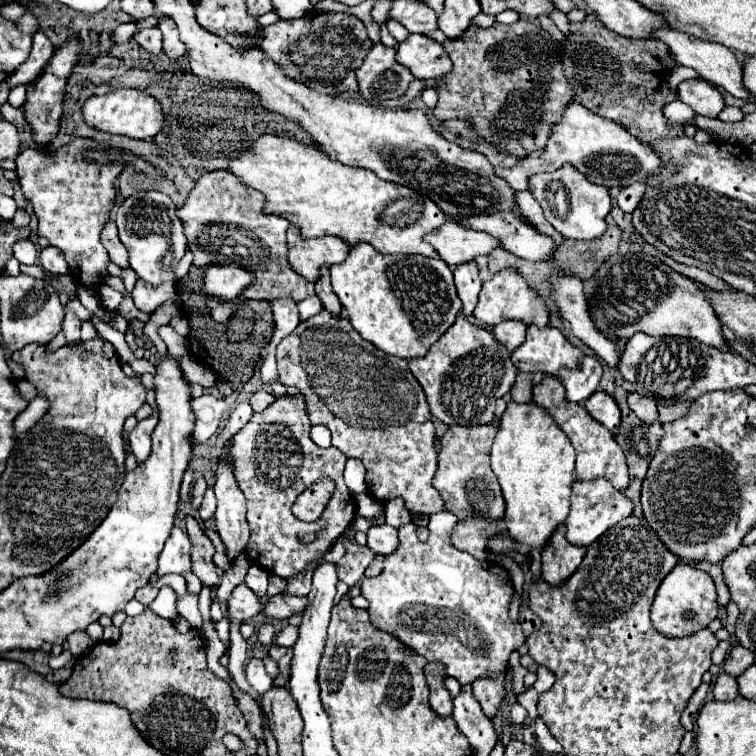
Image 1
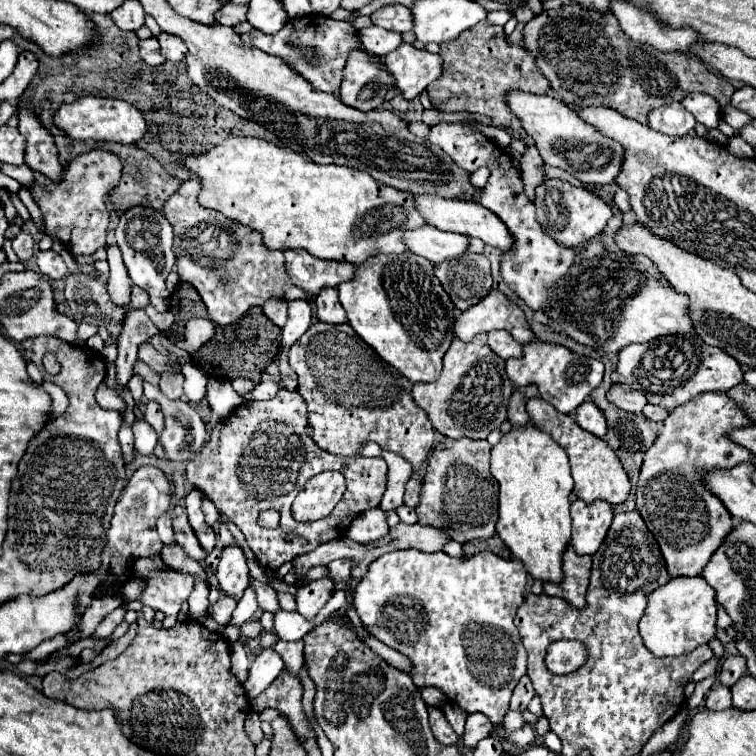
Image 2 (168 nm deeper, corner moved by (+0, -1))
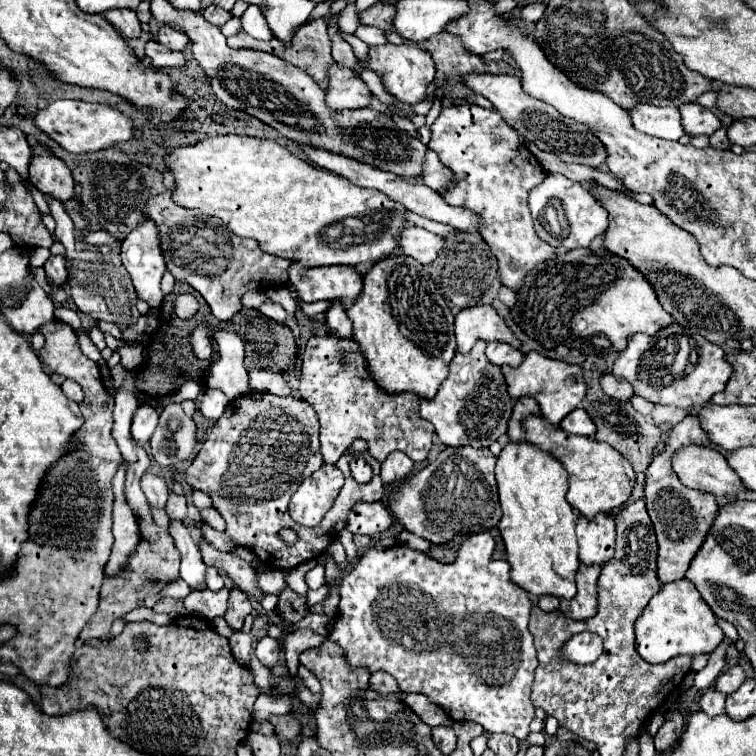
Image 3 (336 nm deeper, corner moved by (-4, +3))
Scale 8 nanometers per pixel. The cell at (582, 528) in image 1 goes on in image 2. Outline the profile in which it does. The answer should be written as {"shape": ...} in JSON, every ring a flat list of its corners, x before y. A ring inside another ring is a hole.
{"shape":[[574,499,570,505,572,511,572,547,578,555,592,555,604,541,614,511,612,505,604,499,598,499,594,503,584,503,580,499]]}

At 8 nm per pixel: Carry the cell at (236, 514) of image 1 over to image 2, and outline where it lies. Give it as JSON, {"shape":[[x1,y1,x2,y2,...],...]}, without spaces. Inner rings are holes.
{"shape":[[226,545,222,549,222,557,220,557,220,563,216,569,216,577,218,577,220,587,228,595,234,595,236,599,242,597,244,589,250,583,250,575,248,575,244,553,238,545]]}

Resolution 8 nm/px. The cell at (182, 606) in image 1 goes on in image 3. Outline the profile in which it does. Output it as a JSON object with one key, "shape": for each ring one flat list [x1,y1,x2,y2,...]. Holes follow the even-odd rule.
{"shape":[[130,373,126,377,124,389,118,389,116,397,114,397,114,429,112,429,112,437,120,447,120,453,124,457,124,461,128,463,128,471,126,471,126,485,124,485,124,497,136,517,138,529,140,529,140,543,136,545,136,549,132,551,130,559,122,565,120,573,114,577,104,577,102,589,100,589,100,607,94,613,94,617,88,621,86,629,80,631,80,639,88,641,88,639,98,639,102,635,106,635,110,631,110,625,114,623,114,619,124,617,126,613,130,613,132,609,136,609,140,603,144,603,146,599,158,595,174,577,178,577,178,567,180,567,180,553,176,553,174,541,168,535,168,531,160,529,150,513,150,505,140,489,140,477,146,473,148,465,150,465,150,457,148,453,132,439,130,435,130,423,132,423,132,413,136,411,138,403,136,403,136,385,134,385,134,375]]}

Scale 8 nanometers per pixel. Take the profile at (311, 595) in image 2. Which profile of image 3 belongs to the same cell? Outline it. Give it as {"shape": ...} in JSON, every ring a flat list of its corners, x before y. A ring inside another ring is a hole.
{"shape":[[302,565,302,567,292,569,292,571,286,575,286,583,288,583,288,587,294,589,296,593,300,593,300,595,306,595,306,591,308,591,308,585,306,585,306,581,304,581,306,571,308,571,308,567]]}

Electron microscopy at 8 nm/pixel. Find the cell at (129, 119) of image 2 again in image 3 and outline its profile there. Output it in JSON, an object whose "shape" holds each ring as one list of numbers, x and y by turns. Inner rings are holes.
{"shape":[[52,101,36,111,34,125,68,153,94,153,132,137,132,121,128,121,126,115,122,115,118,109,88,105,84,101]]}

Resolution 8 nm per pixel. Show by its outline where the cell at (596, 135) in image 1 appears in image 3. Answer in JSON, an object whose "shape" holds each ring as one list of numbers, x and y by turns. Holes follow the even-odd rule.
{"shape":[[468,73,462,75,460,81,474,91,476,95,486,97,494,109,500,113,500,117,512,127,516,129,520,135,524,135,528,141,532,141,538,149,546,151,546,153,554,153,556,157,560,157,566,163,582,163,588,167,600,167,606,161,606,153,604,153,604,145,600,145,600,141,596,141,596,135,592,135,592,131,568,117,562,117,552,105,534,99,532,95,522,91,520,79,514,75,492,75,492,73]]}

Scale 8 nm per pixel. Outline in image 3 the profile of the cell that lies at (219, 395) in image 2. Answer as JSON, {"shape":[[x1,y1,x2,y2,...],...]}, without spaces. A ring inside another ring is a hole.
{"shape":[[206,389,204,395,202,395,202,401,200,401,200,413,210,419,210,421,216,421,224,409,228,405,228,397,218,391,218,389]]}

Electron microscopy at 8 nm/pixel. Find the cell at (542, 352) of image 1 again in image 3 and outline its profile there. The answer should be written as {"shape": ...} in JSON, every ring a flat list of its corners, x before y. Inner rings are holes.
{"shape":[[536,351,528,353,522,361,520,367,512,369,512,367,500,367,502,375,506,379,508,385,508,395,512,401,518,401,522,397,532,397,538,401,542,417,546,421,550,421,552,425,558,425,568,413,572,413,580,401,586,395,586,385,582,379,582,369,578,365,568,365,564,361,556,361,556,359,548,359,538,355]]}

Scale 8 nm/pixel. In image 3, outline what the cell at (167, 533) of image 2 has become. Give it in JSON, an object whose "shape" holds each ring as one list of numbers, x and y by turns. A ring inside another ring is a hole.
{"shape":[[144,473,140,479,140,487,144,491,144,495,148,497,150,505,156,507,166,507,166,499,168,499,168,485,162,477,152,475,152,473]]}

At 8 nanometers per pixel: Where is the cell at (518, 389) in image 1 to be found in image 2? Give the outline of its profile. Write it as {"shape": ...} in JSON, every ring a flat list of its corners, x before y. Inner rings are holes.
{"shape":[[516,389,510,397,510,405,508,405,508,419,512,421,512,425,526,425,530,421,528,413,526,413,526,401,522,395,522,389]]}

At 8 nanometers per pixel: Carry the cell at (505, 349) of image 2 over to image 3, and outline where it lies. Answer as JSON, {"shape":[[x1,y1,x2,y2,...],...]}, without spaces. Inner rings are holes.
{"shape":[[500,343,500,345,488,345,486,347,486,357,488,357,488,361,492,365,500,365,500,367,502,365,518,367,522,363,522,359,524,359,524,355,518,349,510,347,510,345,504,345,504,343]]}

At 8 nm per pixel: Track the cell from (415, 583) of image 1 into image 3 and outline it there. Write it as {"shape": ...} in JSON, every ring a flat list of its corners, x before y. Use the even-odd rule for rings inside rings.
{"shape":[[474,533,462,541,462,545,456,551,456,561,452,563,438,563,434,561,428,553,412,551,408,547,390,547,390,549,364,549,354,567,342,577,340,581,340,607,332,625,332,631,328,639,332,639,342,651,344,659,350,669,356,667,366,667,370,673,384,671,390,673,400,689,404,693,422,693,426,695,432,703,436,703,440,709,444,709,454,721,474,721,480,723,486,731,492,733,508,733,514,735,518,741,526,743,528,739,528,725,534,719,534,705,530,701,530,691,532,691,532,681,534,681,534,669,538,667,536,661,536,649,532,643,532,635,528,631,528,617,530,617,530,599,520,589,514,585,508,577,510,565,506,561,494,561,492,559,492,549,494,549,494,539,490,533]]}

